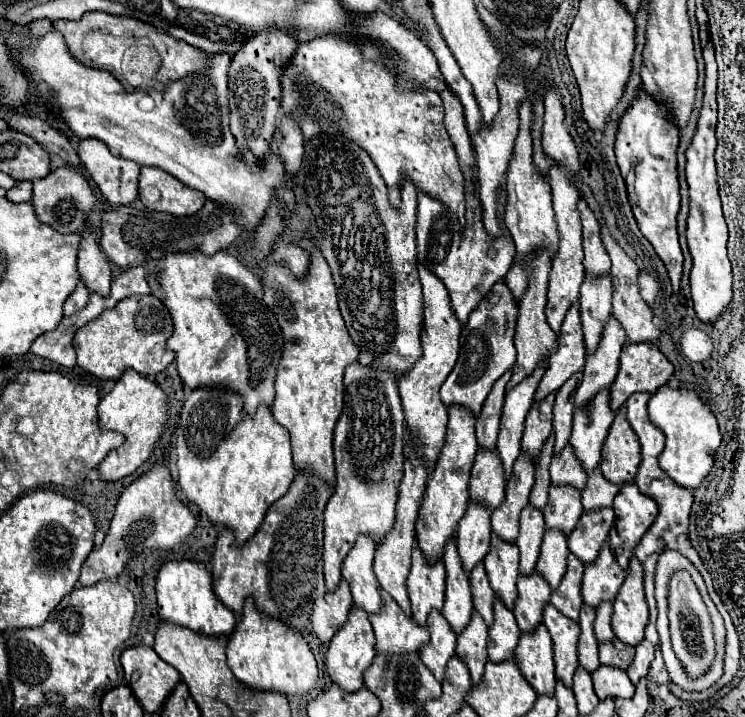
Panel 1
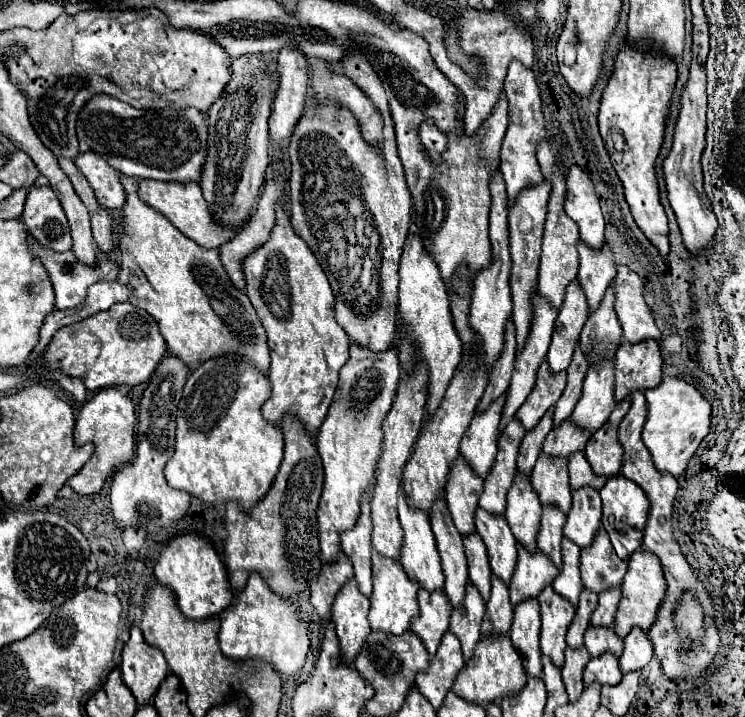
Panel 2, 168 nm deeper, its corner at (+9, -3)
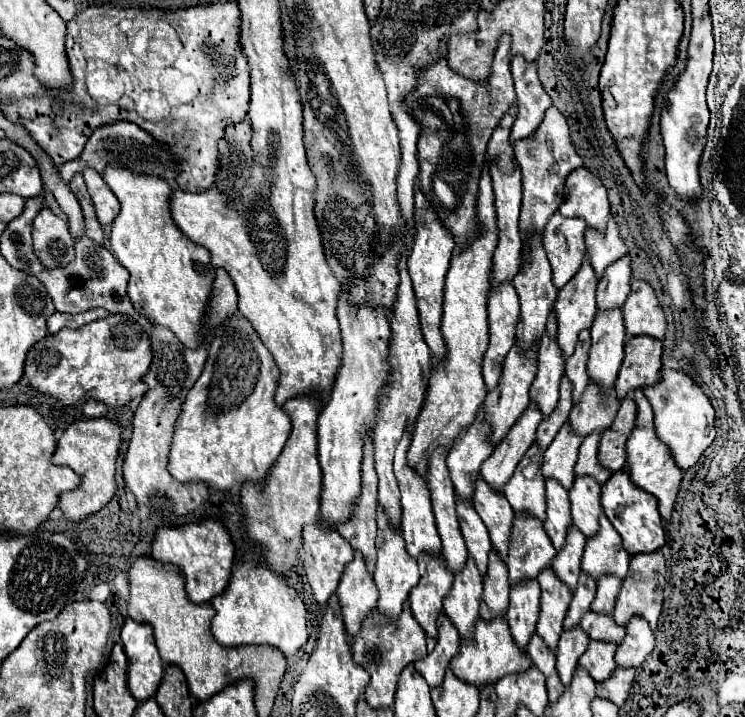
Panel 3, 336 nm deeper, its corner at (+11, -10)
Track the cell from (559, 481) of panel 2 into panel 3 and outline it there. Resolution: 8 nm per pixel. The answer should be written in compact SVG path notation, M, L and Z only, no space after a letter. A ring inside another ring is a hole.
M565 423L561 431L555 435L551 445L543 451L543 463L541 473L545 479L557 479L565 489L573 485L575 473L573 465L577 461L577 449L581 445L583 437L573 435L569 431L569 425Z

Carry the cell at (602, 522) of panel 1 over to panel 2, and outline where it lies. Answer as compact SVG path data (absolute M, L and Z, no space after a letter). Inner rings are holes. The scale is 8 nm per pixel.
M595 488L573 490L573 504L563 528L565 536L581 548L591 546L601 526L601 498Z

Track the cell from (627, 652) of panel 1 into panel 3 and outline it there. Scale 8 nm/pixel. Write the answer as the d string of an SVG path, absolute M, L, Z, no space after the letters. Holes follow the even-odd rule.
M587 611L579 623L581 629L589 635L593 641L607 641L607 643L621 643L625 639L625 627L619 627L613 617L599 615L593 611Z

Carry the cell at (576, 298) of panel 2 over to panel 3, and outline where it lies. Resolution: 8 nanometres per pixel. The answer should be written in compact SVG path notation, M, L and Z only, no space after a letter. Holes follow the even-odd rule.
M585 257L577 275L557 293L555 319L557 319L557 345L565 357L573 355L577 335L589 329L595 321L595 289L597 277L589 259Z

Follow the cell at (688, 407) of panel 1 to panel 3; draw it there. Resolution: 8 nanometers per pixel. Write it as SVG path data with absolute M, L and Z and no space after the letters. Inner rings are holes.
M663 369L661 381L653 387L645 387L643 393L653 407L655 431L659 435L659 441L663 441L669 447L675 465L681 471L693 467L701 457L701 453L715 439L715 423L713 423L715 415L707 395L685 373L671 371L671 369Z

